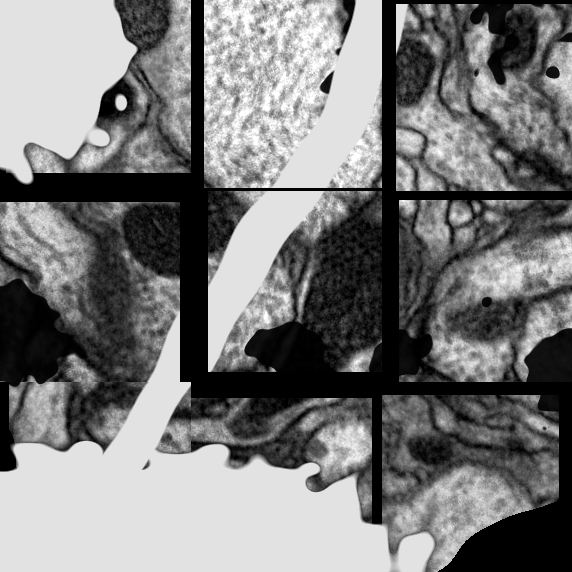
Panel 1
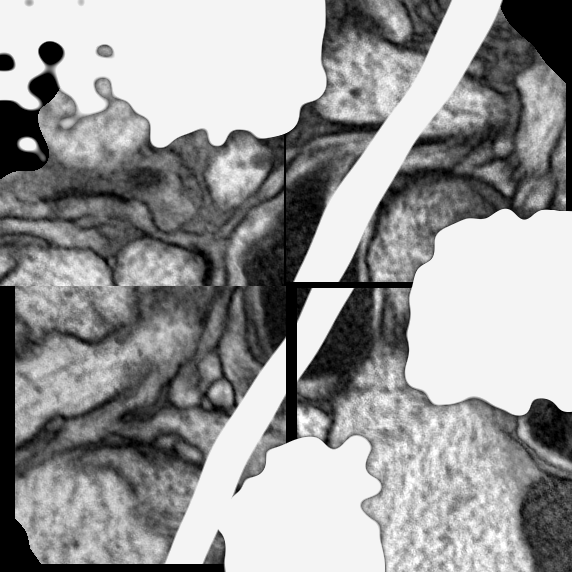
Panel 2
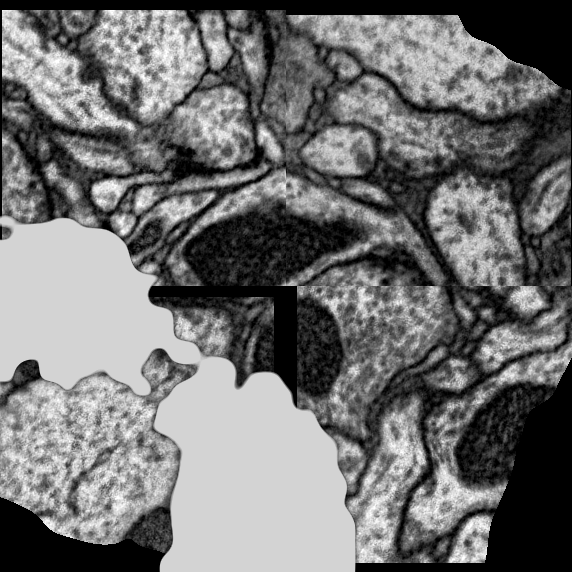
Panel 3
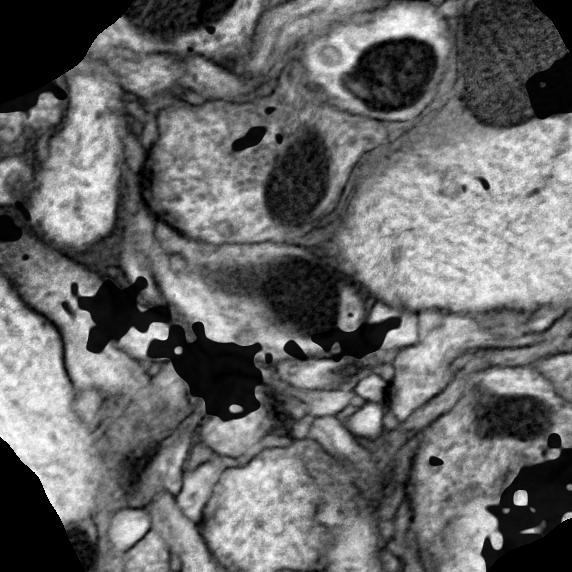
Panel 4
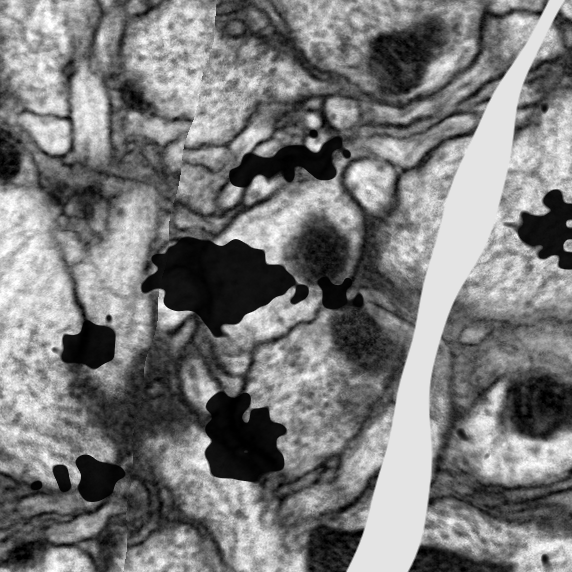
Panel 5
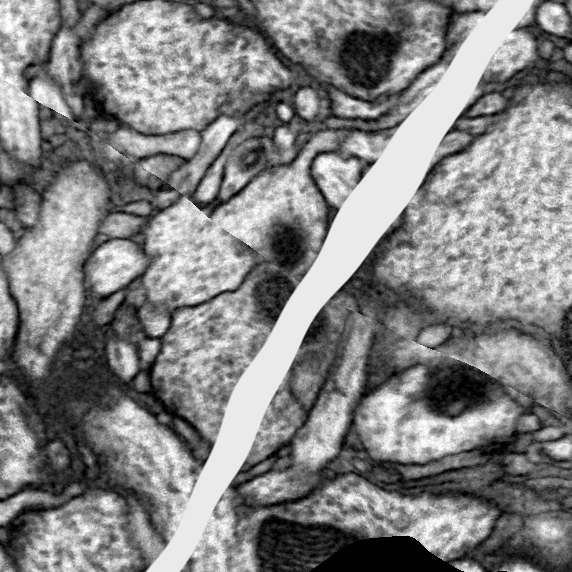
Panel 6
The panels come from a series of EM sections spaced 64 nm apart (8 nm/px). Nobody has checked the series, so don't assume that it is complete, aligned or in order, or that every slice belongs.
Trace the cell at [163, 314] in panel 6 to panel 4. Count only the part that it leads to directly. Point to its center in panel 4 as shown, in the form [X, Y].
[160, 230]

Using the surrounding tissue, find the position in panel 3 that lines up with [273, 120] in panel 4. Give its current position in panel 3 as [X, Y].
[359, 378]

